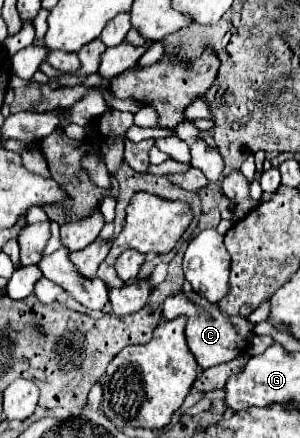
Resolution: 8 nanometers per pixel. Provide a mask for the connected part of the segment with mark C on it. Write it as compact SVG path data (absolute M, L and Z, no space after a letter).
M177 292L177 294L169 296L163 304L163 316L167 320L173 320L181 314L185 314L189 318L187 326L185 326L185 336L187 336L189 350L193 352L193 356L201 368L211 368L211 366L217 366L217 364L237 358L239 354L243 354L243 350L251 344L251 340L255 336L253 334L255 324L249 322L247 318L227 316L219 310L217 304L205 302L203 298L201 298L201 302L195 302L185 292Z

